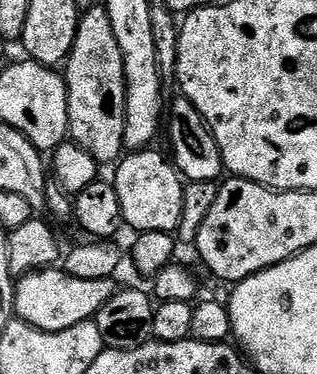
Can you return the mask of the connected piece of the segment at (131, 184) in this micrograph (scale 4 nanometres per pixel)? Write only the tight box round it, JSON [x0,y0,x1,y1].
[114,149,185,233]

